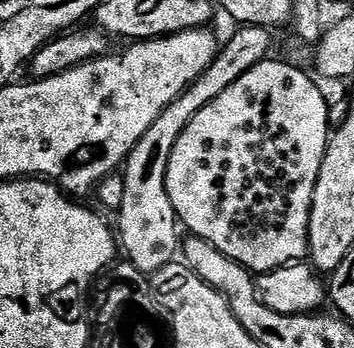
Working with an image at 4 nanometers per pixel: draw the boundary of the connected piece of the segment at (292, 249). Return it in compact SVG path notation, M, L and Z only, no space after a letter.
M269 59L250 67L242 79L230 83L214 103L209 103L190 119L190 127L182 131L178 143L174 143L174 151L170 155L170 163L166 171L166 191L170 195L170 203L174 207L179 224L191 236L206 239L222 255L234 259L242 267L246 267L253 275L269 273L275 269L280 269L283 265L300 263L308 256L308 224L310 223L310 211L312 210L312 200L314 199L314 187L318 183L318 175L322 167L324 152L328 146L330 136L330 125L328 129L328 101L324 98L324 93L303 73L303 68L284 61Z

